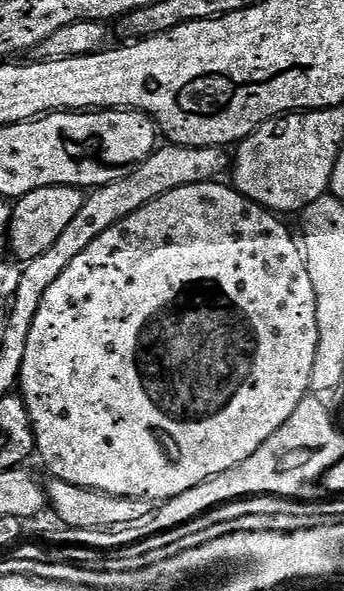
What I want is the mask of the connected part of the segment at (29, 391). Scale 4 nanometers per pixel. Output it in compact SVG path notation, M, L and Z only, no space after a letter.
M208 182L205 184L186 184L180 188L174 188L172 192L166 192L158 196L153 202L141 206L129 218L114 224L101 238L94 240L87 249L65 268L65 274L49 286L49 290L43 295L41 306L33 318L33 326L29 330L29 342L25 350L23 365L19 371L18 387L21 395L27 403L27 409L31 415L31 425L35 431L35 450L38 459L43 459L45 467L51 471L50 475L56 480L64 480L73 486L81 486L89 490L101 490L105 494L117 494L121 498L141 498L152 502L164 502L177 498L179 494L185 494L185 490L193 490L198 484L212 480L215 476L223 476L231 468L236 468L241 462L245 462L266 440L270 440L274 432L278 430L297 410L297 406L312 391L311 379L317 362L317 350L319 349L319 322L317 320L317 294L313 286L313 278L309 276L309 266L306 255L300 241L291 237L291 232L282 224L280 217L269 208L262 208L257 202L237 191L230 183Z

